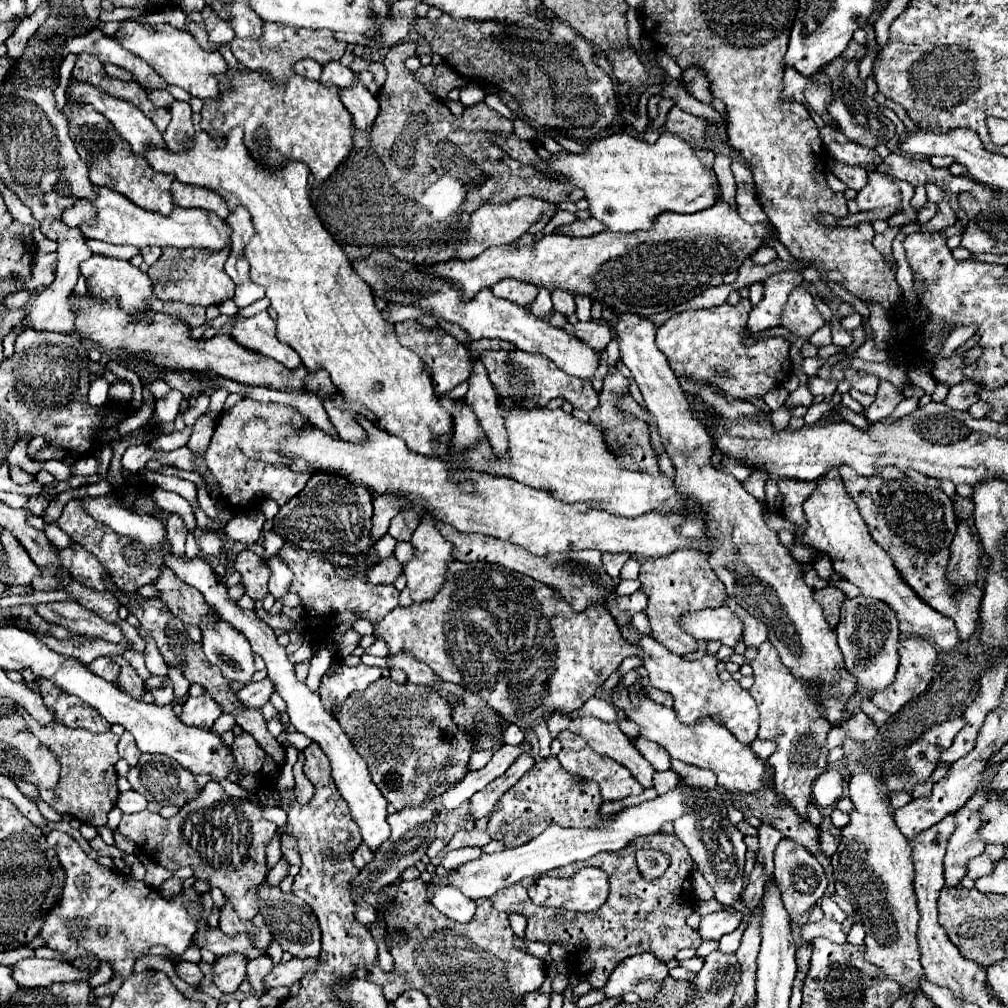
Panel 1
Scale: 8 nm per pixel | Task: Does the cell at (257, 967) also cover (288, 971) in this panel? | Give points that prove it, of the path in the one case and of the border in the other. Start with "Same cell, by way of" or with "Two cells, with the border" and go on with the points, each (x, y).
Two cells, with the border (266, 992), (263, 985), (263, 979), (266, 977), (266, 974), (268, 974), (268, 972), (272, 971), (272, 968), (275, 965)

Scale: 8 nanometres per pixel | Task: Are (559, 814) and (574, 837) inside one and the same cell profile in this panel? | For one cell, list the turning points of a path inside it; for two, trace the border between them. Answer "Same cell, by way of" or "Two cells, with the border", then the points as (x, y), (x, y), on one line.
Two cells, with the border (505, 848), (512, 849), (527, 844), (530, 840), (537, 838), (551, 823), (563, 827), (593, 828), (594, 824), (609, 820), (613, 818), (613, 815)

